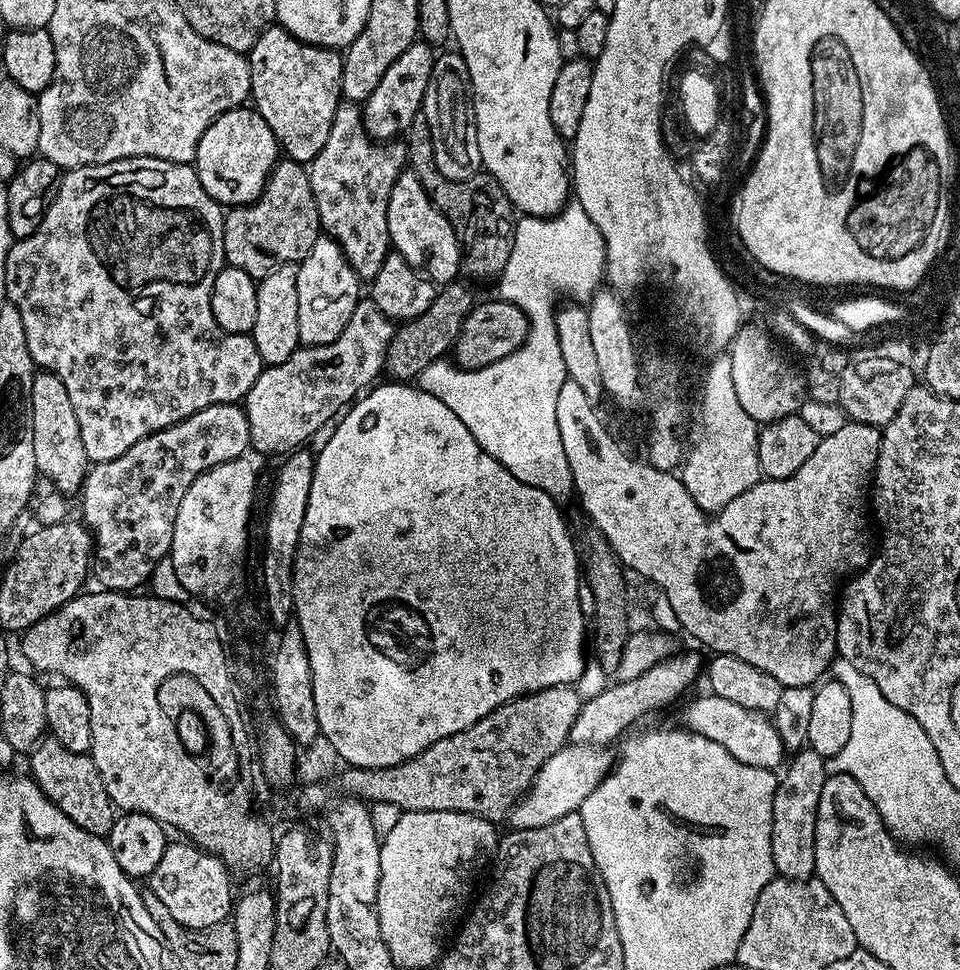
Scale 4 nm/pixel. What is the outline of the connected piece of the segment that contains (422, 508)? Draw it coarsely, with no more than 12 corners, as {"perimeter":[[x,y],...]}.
{"perimeter":[[408,382],[315,453],[320,735],[389,768],[583,677],[559,503]]}

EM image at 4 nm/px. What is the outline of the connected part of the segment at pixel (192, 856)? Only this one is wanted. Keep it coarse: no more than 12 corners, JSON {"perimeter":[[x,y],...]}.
{"perimeter":[[169,843],[150,891],[187,928],[225,923],[232,880],[215,856]]}

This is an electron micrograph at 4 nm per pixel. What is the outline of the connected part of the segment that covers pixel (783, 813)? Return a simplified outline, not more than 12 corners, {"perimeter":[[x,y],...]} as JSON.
{"perimeter":[[811,746],[787,761],[774,794],[776,872],[816,869],[818,798],[830,768]]}

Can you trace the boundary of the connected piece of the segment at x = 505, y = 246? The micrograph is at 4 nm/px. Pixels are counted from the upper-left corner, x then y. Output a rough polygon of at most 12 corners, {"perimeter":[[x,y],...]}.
{"perimeter":[[424,119],[406,132],[411,171],[458,238],[463,271],[495,281],[517,217],[496,179],[442,175]]}

